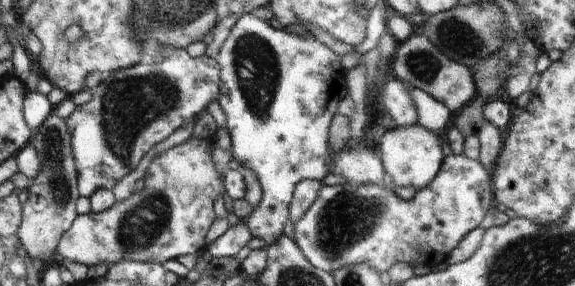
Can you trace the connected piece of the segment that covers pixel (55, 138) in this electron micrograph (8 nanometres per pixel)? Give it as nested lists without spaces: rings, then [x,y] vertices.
[[[51,113],[32,135],[30,146],[34,146],[40,160],[40,170],[34,176],[33,184],[26,189],[28,200],[21,204],[22,222],[18,228],[18,239],[24,251],[36,260],[37,264],[58,262],[58,240],[65,235],[77,219],[76,200],[78,200],[78,188],[76,188],[76,170],[74,170],[74,158],[70,148],[70,134],[66,130],[66,124],[62,118]]]

